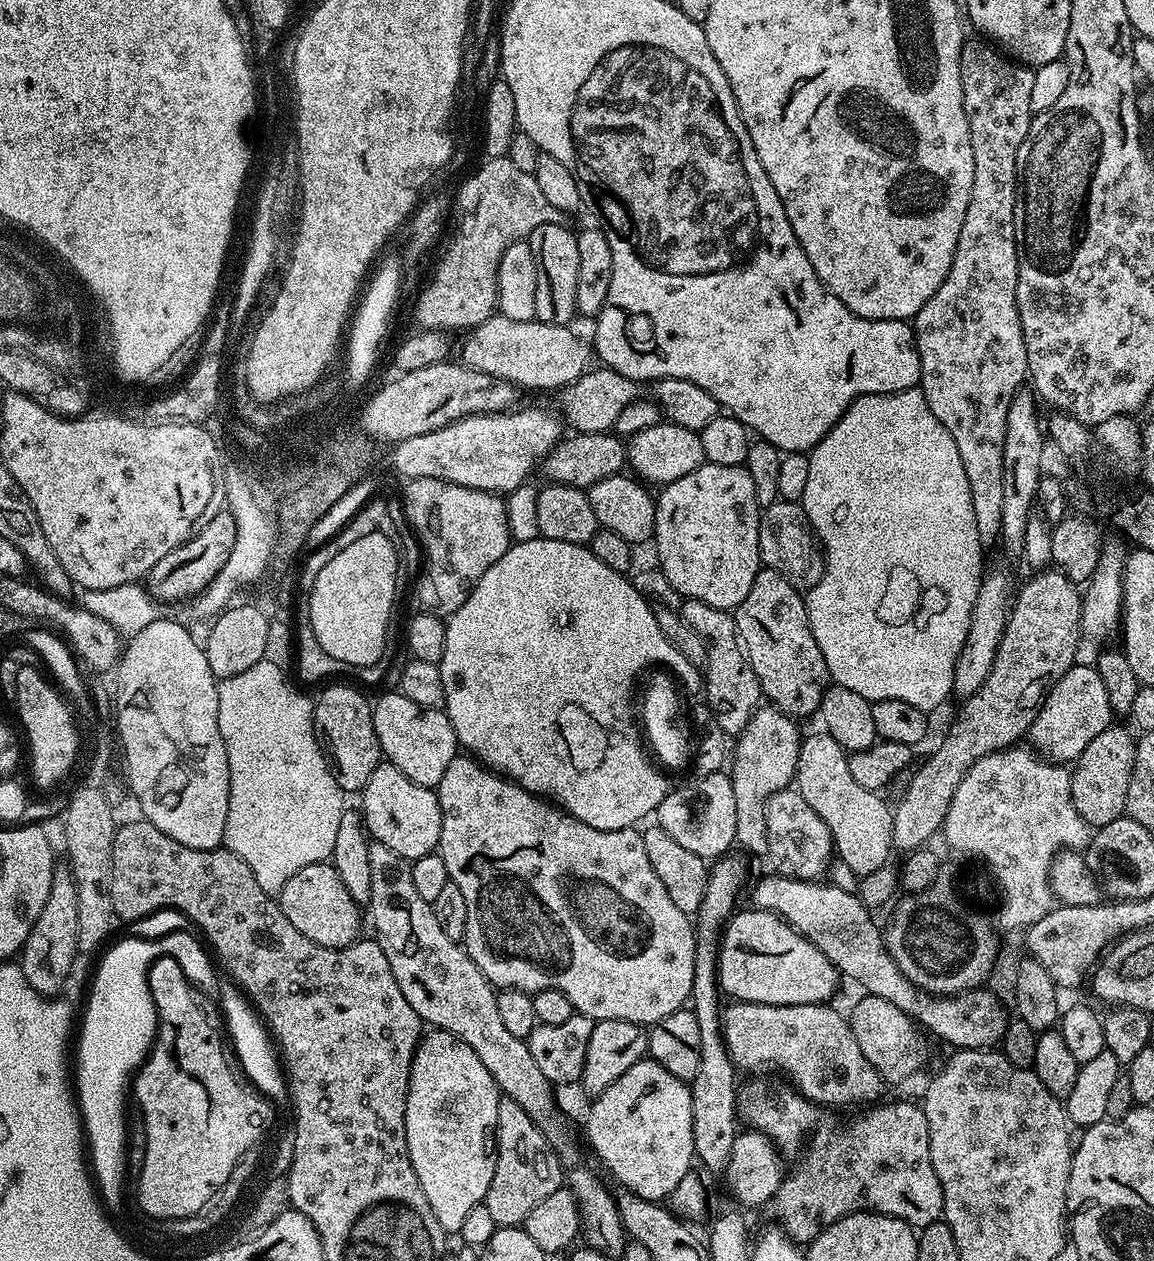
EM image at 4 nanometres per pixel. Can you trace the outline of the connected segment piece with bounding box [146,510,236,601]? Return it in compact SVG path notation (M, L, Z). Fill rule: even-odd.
M221 510L218 514L214 514L214 518L210 518L210 522L206 522L206 526L202 526L202 530L198 530L192 539L170 550L170 554L166 554L162 562L158 562L150 569L146 577L148 591L161 601L180 600L183 596L199 597L208 583L218 574L218 570L226 566L226 558L230 558L235 541L235 515L231 511Z

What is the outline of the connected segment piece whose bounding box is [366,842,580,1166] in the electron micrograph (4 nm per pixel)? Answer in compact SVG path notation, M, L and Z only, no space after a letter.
M369 843L370 850L370 898L366 912L372 915L374 939L382 946L386 958L390 962L390 970L394 970L394 978L398 978L398 986L402 986L402 994L406 994L406 1002L414 1006L414 1014L418 1014L425 1025L441 1032L449 1032L457 1036L474 1054L478 1054L482 1066L490 1070L490 1078L499 1086L507 1099L518 1102L526 1114L542 1130L544 1137L560 1158L561 1165L576 1164L580 1160L580 1148L572 1141L568 1133L568 1124L562 1113L556 1109L554 1086L542 1074L542 1069L530 1058L528 1041L514 1038L509 1034L502 1018L498 1015L497 989L474 966L468 953L457 941L446 938L442 926L438 926L438 918L434 918L434 910L430 904L418 898L418 890L414 886L412 866L403 860L390 846Z

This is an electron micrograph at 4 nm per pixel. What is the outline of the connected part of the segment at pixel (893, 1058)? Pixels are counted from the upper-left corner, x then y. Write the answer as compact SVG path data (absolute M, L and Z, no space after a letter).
M867 994L861 997L852 1008L852 1016L850 1012L850 1023L854 1038L858 1038L858 1047L866 1054L866 1062L870 1062L889 1085L910 1079L924 1064L925 1033L915 1020L902 1014L894 1002Z

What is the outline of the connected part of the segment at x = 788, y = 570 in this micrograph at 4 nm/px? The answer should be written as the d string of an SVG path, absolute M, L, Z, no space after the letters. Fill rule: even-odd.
M783 498L761 511L759 524L759 556L761 563L782 574L791 585L807 592L821 581L825 572L823 547L821 546L803 503Z

